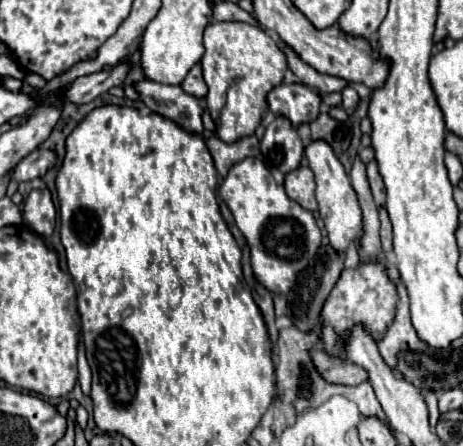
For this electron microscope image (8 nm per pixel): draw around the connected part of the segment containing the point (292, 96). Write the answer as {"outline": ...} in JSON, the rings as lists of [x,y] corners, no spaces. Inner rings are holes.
{"outline":[[[301,82],[279,84],[267,96],[269,110],[275,116],[289,118],[293,128],[315,120],[319,114],[319,104],[321,104],[321,96]]]}

